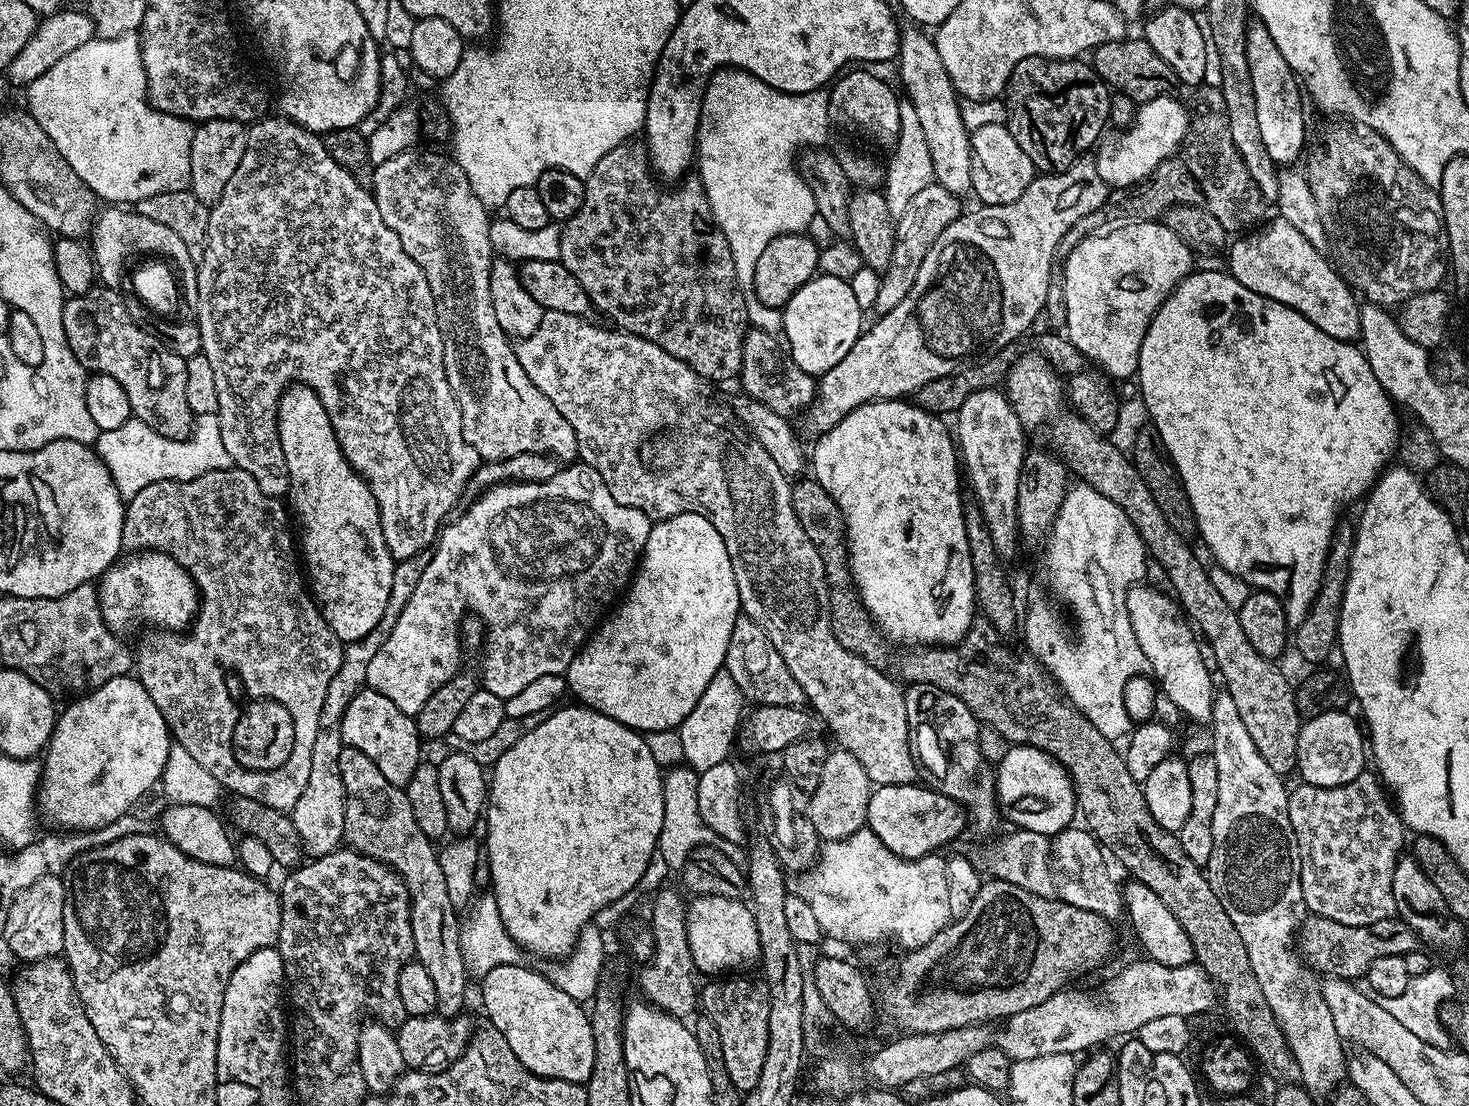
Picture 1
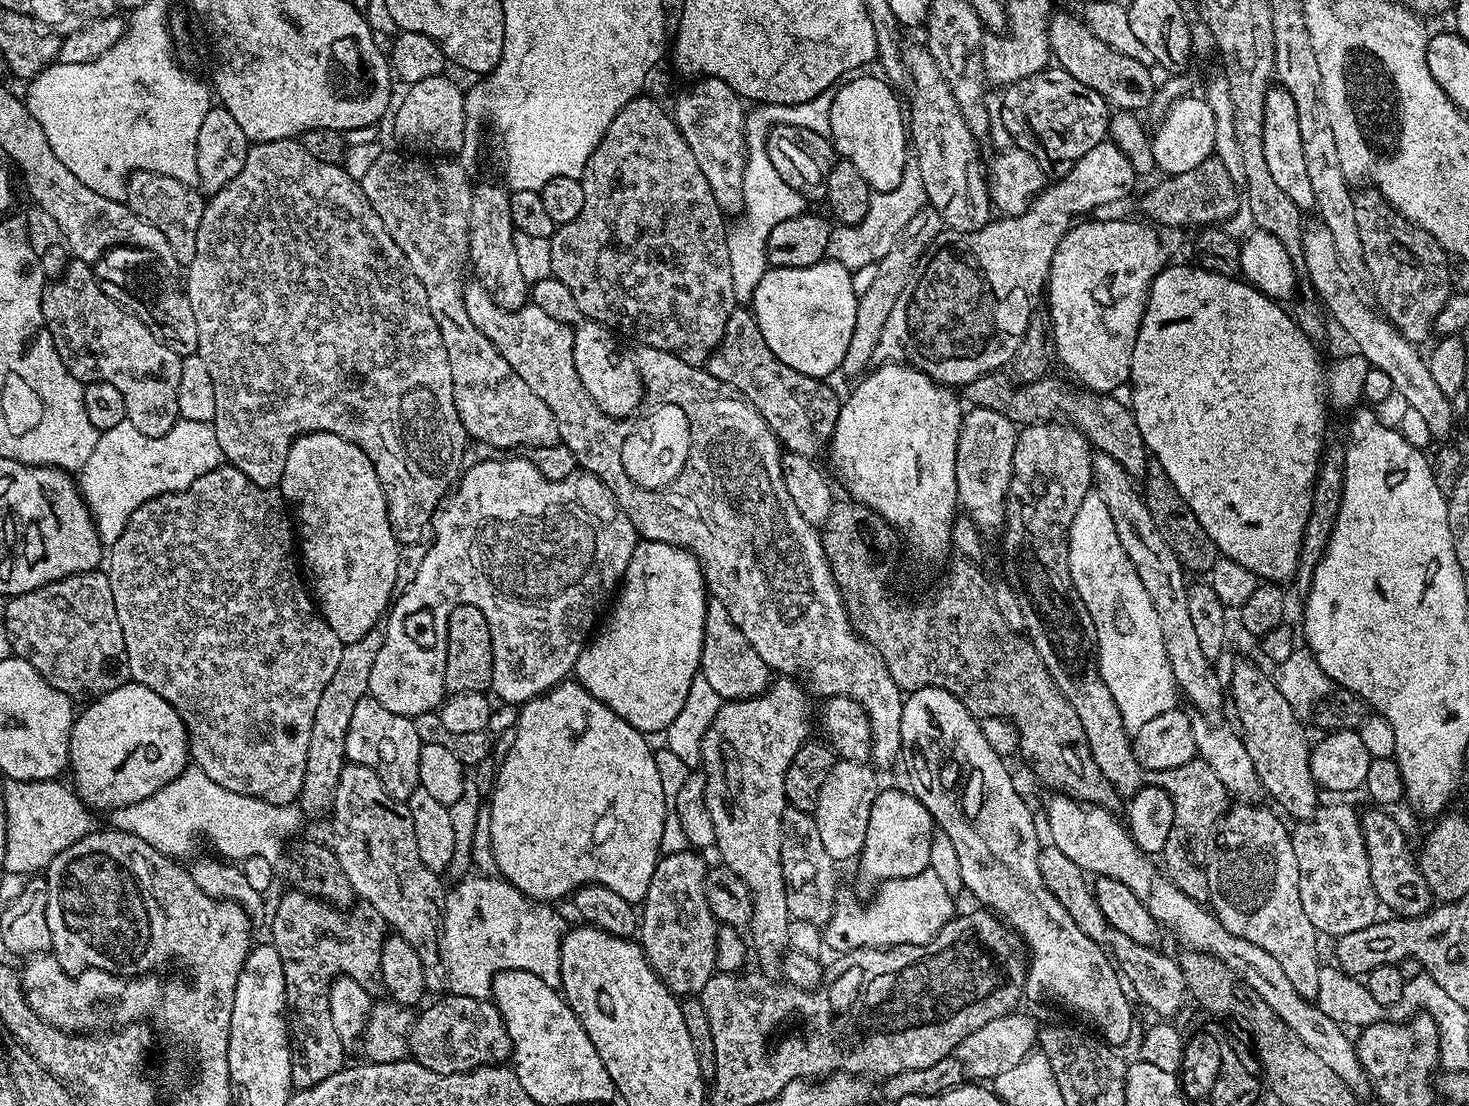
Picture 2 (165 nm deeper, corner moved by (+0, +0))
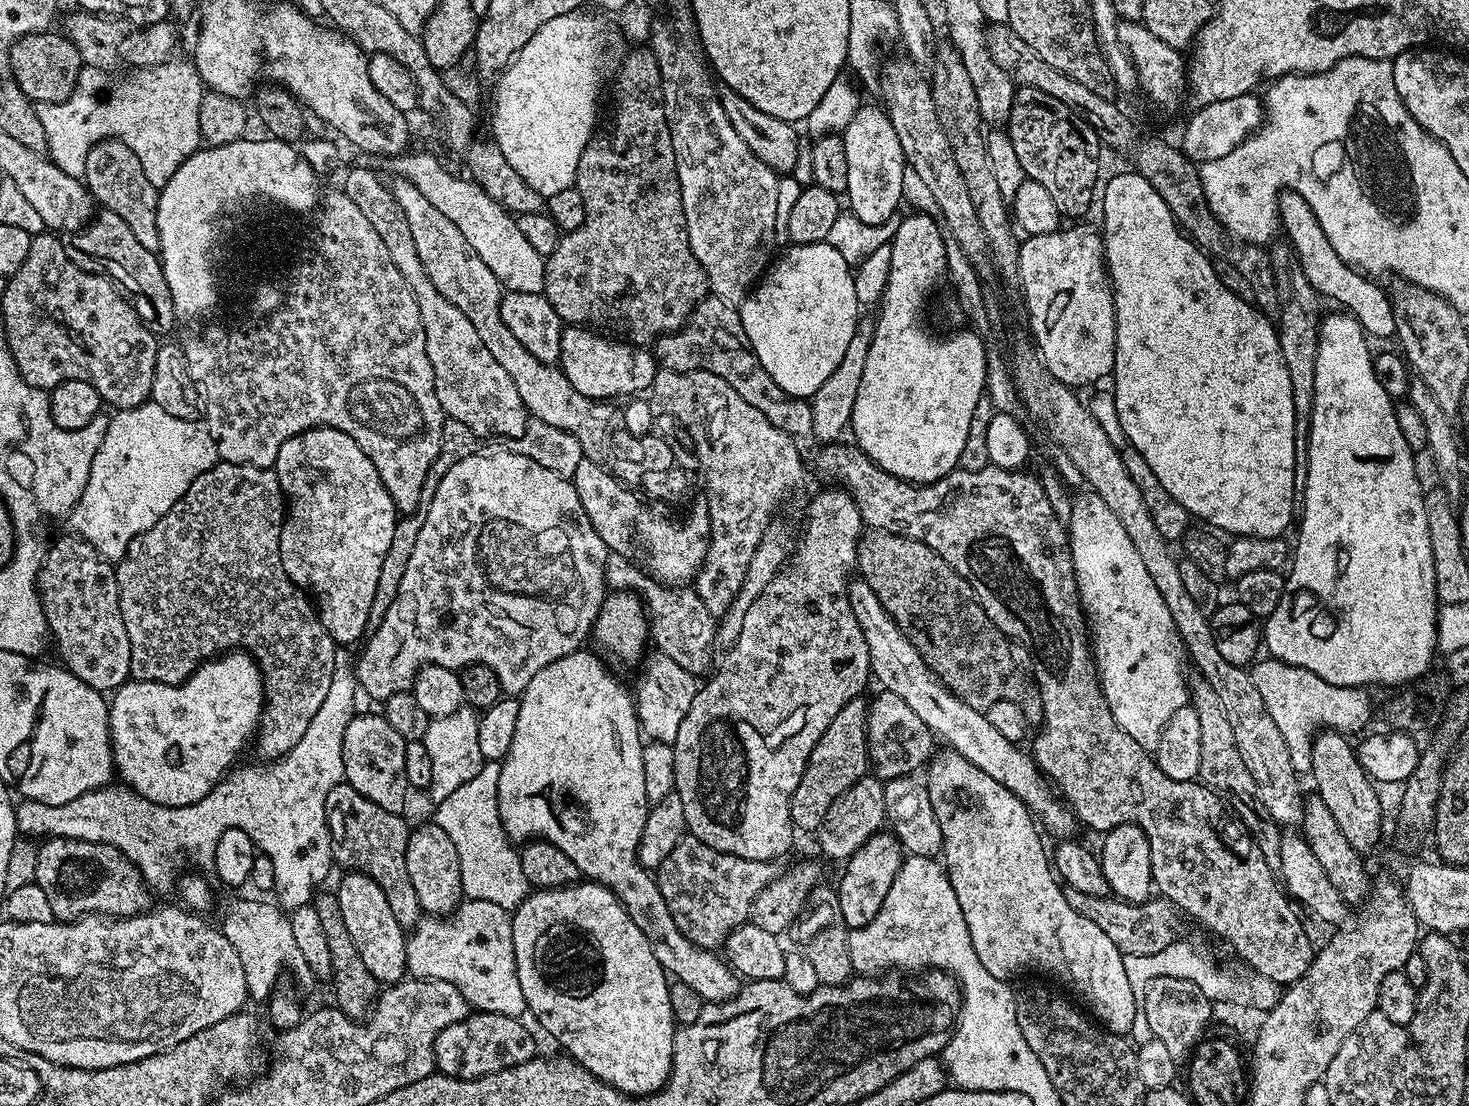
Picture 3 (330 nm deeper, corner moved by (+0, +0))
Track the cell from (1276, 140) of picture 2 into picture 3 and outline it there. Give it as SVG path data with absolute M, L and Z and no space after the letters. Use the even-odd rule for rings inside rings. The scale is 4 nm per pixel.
M1284 188L1280 191L1277 204L1277 215L1281 227L1285 228L1298 256L1298 266L1307 278L1307 282L1321 297L1328 297L1344 304L1349 313L1355 316L1360 327L1369 336L1378 338L1393 337L1396 331L1395 312L1392 308L1391 297L1376 284L1366 280L1355 267L1345 261L1334 250L1330 240L1322 230L1317 218L1299 189Z

